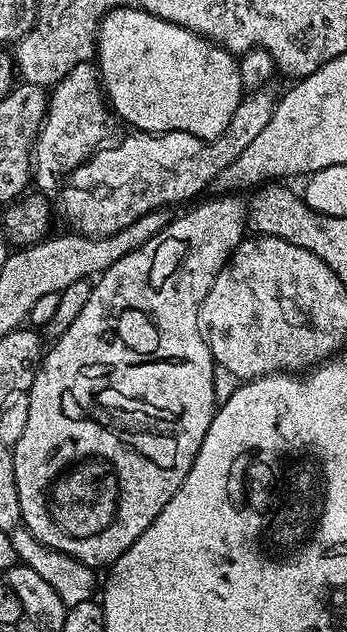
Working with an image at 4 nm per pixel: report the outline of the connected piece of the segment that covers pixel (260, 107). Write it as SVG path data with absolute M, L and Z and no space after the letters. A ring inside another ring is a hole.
M260 88L244 93L237 104L237 112L229 120L221 136L206 144L197 144L192 134L180 130L166 132L131 132L128 138L116 146L104 145L87 161L68 174L65 185L58 191L59 206L70 229L86 238L104 238L121 228L129 228L133 220L148 214L150 210L171 208L174 202L190 203L206 186L214 183L215 177L255 139L269 124L277 101L273 93L266 94Z

